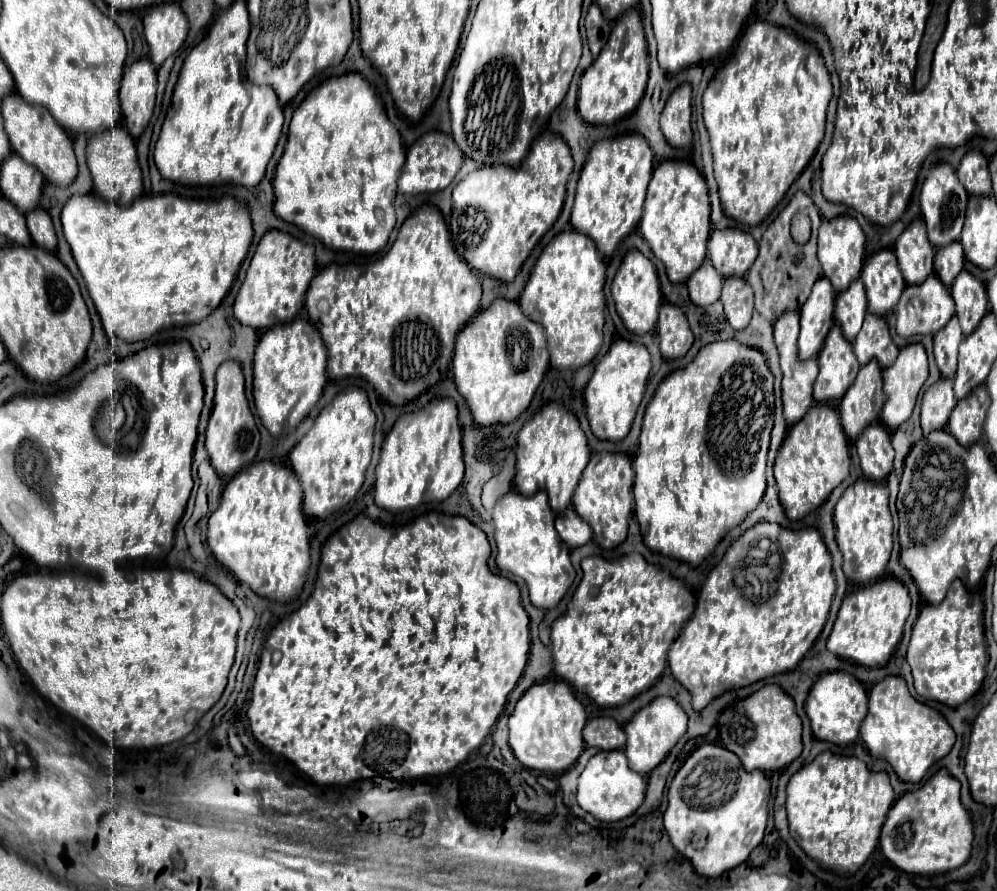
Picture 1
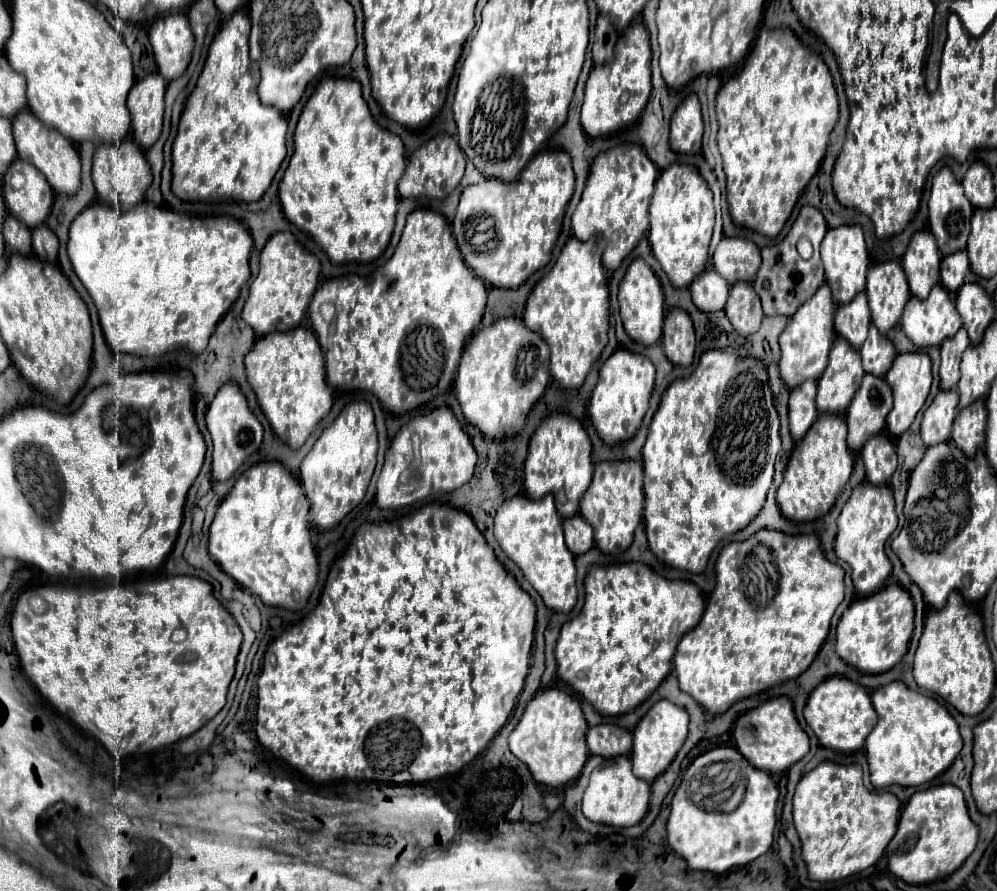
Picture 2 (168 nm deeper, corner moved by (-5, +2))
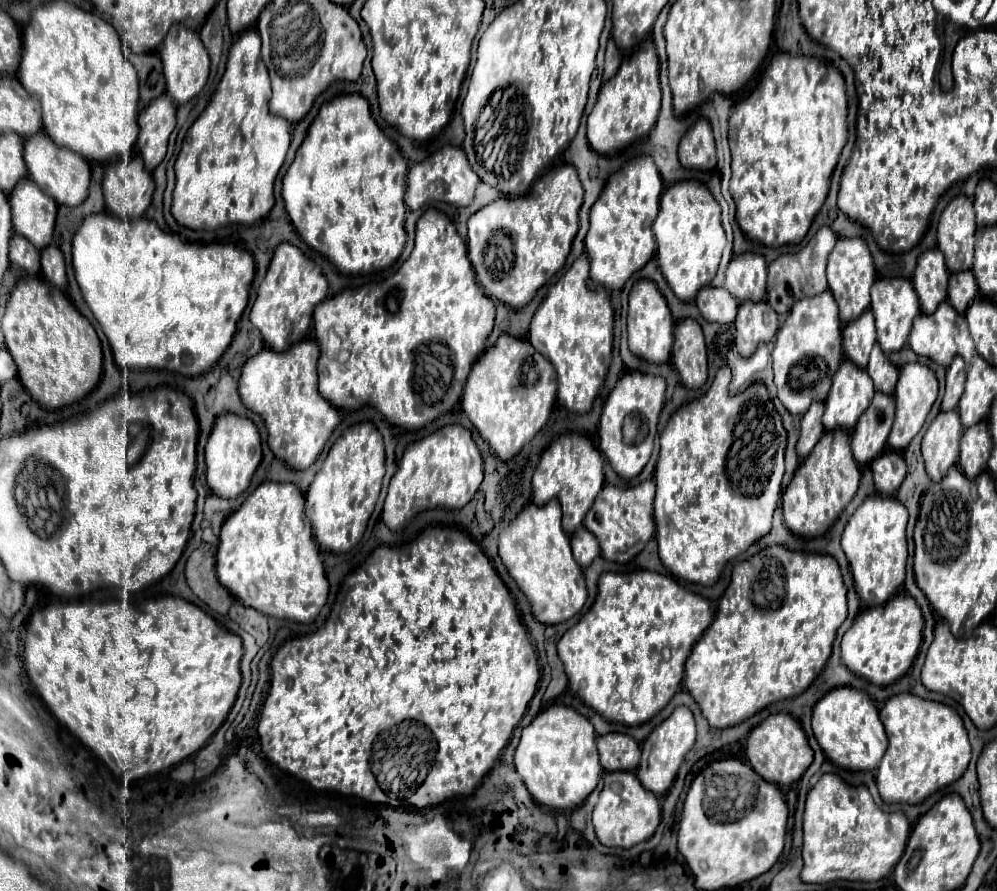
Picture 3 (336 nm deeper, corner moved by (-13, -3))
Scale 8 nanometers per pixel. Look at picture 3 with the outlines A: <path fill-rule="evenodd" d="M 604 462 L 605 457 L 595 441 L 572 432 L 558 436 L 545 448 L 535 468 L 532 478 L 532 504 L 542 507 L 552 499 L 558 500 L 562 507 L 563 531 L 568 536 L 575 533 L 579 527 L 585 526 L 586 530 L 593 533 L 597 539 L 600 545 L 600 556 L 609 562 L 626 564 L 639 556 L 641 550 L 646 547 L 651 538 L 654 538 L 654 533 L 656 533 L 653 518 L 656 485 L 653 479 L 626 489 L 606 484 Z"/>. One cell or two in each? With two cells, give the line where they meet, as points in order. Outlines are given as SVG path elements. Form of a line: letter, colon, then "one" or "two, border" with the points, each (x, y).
A: two, border (605, 483), (586, 511), (582, 525)

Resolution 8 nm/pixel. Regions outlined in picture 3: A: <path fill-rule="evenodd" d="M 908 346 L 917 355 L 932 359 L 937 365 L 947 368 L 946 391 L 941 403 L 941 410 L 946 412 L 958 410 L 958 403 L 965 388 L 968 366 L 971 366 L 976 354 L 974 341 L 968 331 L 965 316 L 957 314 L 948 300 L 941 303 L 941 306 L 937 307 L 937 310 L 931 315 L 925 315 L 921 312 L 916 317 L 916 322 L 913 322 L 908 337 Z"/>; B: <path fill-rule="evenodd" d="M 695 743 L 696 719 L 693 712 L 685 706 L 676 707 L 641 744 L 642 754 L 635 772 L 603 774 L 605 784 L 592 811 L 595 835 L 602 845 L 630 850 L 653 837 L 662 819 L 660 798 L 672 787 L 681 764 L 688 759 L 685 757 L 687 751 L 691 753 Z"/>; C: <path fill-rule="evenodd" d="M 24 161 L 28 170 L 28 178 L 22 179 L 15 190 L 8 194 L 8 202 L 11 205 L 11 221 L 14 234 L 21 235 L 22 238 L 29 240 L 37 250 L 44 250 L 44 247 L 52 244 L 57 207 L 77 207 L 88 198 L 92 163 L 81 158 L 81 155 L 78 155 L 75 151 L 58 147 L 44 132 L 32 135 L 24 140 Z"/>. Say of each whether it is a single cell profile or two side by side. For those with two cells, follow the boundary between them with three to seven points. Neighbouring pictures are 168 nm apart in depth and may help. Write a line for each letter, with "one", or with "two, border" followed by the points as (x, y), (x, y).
A: two, border (967, 366), (961, 357), (956, 356), (948, 368)
B: two, border (634, 772), (640, 784), (659, 798)
C: two, border (28, 178), (44, 191), (58, 205)

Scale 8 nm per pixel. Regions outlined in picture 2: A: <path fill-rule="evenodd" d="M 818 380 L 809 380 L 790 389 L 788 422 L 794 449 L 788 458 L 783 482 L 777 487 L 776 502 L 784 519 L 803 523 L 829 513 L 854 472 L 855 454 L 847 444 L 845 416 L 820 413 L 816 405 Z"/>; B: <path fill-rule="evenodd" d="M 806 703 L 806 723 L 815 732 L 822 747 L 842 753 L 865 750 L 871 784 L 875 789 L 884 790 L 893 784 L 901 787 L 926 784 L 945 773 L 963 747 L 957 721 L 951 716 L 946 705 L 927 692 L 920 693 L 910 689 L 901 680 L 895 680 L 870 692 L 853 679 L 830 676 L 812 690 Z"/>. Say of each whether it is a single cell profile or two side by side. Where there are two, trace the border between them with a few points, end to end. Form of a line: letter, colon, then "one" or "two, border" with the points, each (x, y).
A: two, border (820, 413), (808, 428), (796, 443)
B: two, border (871, 692), (869, 694), (870, 699), (877, 717), (872, 730), (865, 740), (865, 749)

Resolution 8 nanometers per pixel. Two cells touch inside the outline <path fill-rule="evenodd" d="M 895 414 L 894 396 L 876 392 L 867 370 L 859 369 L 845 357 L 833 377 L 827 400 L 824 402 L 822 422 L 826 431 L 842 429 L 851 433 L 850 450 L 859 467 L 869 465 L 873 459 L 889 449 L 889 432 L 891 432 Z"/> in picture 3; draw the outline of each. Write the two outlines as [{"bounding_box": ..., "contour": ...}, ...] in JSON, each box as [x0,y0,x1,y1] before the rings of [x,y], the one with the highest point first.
[{"bounding_box":[824,357,875,433],"contour":[[[845,357],[833,377],[827,400],[824,402],[824,429],[842,429],[851,433],[861,415],[868,411],[875,392],[867,370],[859,369]]]},{"bounding_box":[850,392,894,467],"contour":[[[875,392],[868,411],[861,415],[850,436],[850,450],[859,467],[869,465],[878,455],[889,449],[889,432],[894,423],[894,396]]]}]

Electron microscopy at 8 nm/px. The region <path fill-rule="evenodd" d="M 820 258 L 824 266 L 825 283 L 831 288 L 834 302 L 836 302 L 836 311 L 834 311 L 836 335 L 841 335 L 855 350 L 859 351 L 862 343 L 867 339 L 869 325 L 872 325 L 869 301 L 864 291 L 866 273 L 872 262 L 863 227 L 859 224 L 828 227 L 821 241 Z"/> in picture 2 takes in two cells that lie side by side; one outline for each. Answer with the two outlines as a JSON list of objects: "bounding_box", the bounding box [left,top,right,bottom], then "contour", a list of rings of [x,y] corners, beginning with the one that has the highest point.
[{"bounding_box":[820,224,872,305],"contour":[[[844,224],[834,228],[828,227],[821,241],[820,258],[824,266],[825,283],[831,288],[836,305],[846,304],[859,292],[864,291],[866,273],[872,262],[861,225]]]},{"bounding_box":[834,291,872,351],"contour":[[[865,291],[859,292],[846,304],[836,305],[834,311],[836,335],[845,338],[855,350],[859,351],[867,339],[869,325],[872,325],[872,320]]]}]

